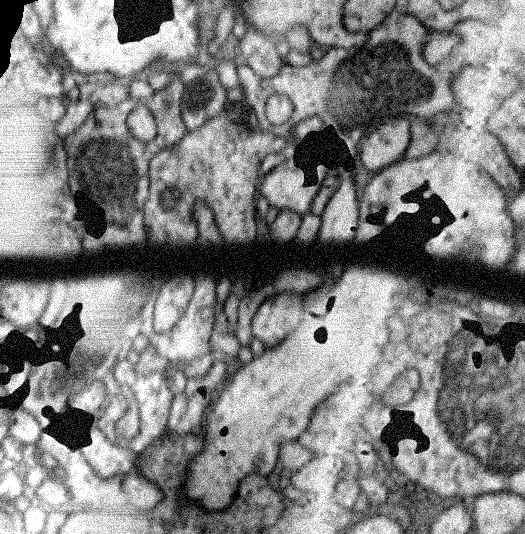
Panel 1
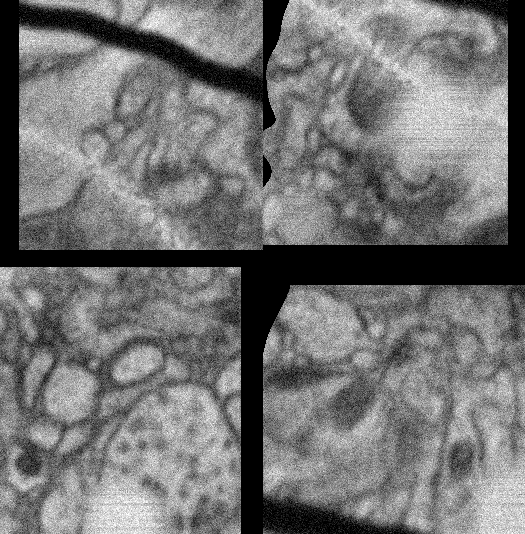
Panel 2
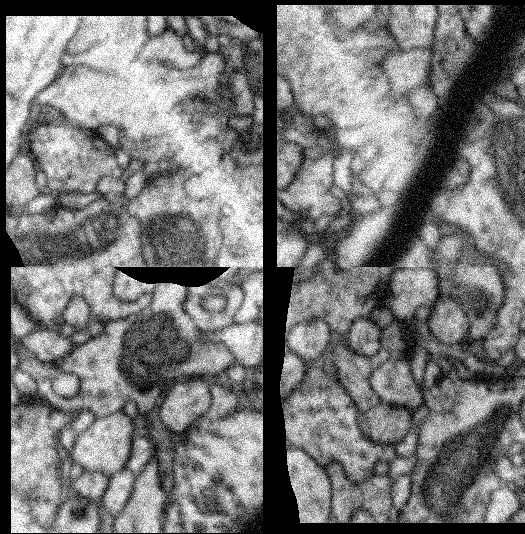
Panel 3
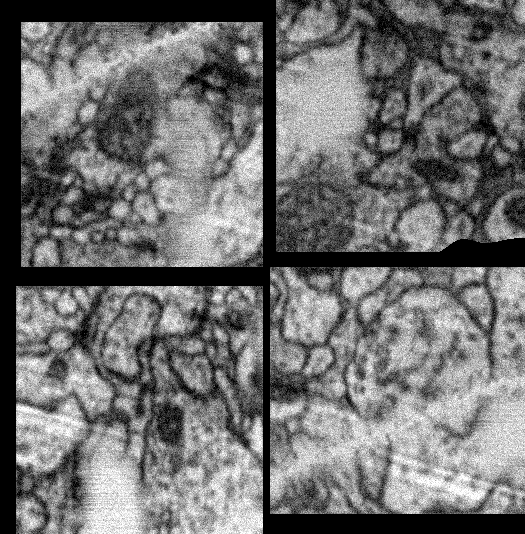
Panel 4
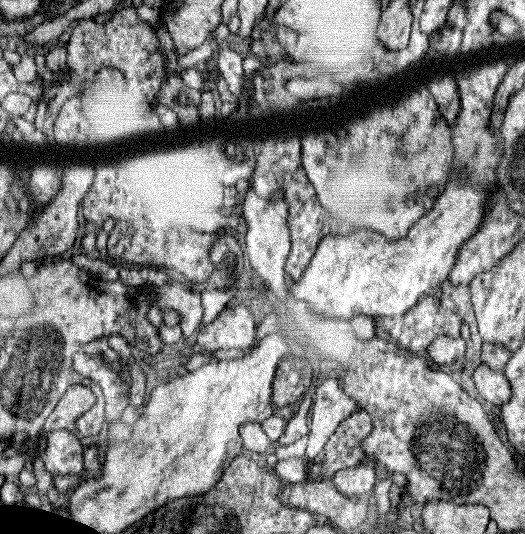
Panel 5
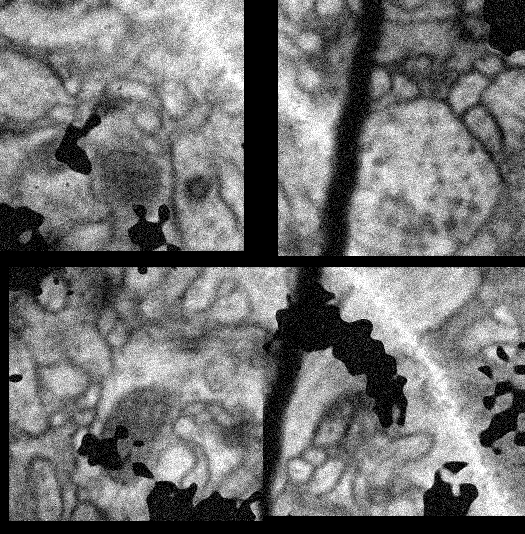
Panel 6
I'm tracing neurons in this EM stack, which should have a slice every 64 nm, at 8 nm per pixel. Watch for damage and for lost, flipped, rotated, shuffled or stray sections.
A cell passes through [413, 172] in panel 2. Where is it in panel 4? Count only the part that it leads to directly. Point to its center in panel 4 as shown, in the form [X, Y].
[172, 195]

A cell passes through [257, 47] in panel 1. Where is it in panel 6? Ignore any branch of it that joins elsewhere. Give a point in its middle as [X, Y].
[311, 44]

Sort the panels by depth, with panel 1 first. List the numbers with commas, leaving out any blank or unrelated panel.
1, 3, 6, 2, 5, 4

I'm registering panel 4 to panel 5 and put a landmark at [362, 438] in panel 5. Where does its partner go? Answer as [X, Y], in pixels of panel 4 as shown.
[459, 107]

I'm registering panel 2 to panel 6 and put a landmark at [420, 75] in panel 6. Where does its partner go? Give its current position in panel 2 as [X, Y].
[190, 357]

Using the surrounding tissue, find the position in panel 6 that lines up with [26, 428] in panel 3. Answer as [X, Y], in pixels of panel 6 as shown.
[294, 139]

